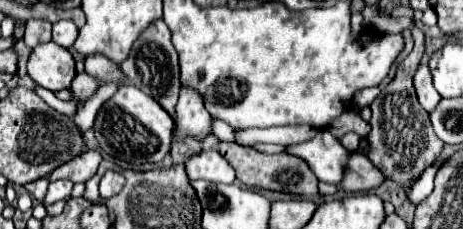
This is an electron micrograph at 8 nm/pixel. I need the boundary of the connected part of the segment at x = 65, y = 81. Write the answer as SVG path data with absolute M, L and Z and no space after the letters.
M49 41L31 51L27 73L37 85L49 91L61 91L67 89L75 77L75 61L67 49Z

